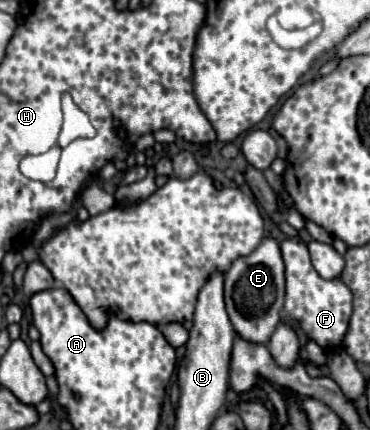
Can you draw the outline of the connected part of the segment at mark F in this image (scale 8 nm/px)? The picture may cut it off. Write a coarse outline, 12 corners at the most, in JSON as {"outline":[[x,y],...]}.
{"outline":[[280,242],[284,313],[324,351],[342,347],[352,293],[322,279],[306,243]]}

